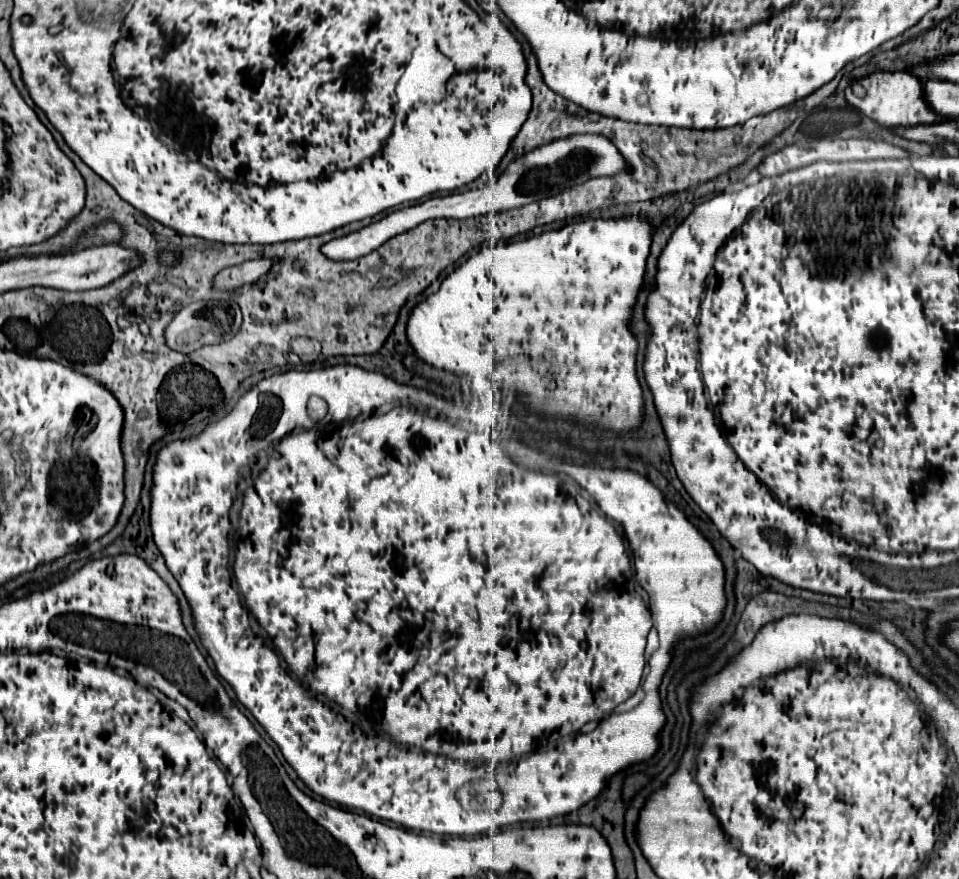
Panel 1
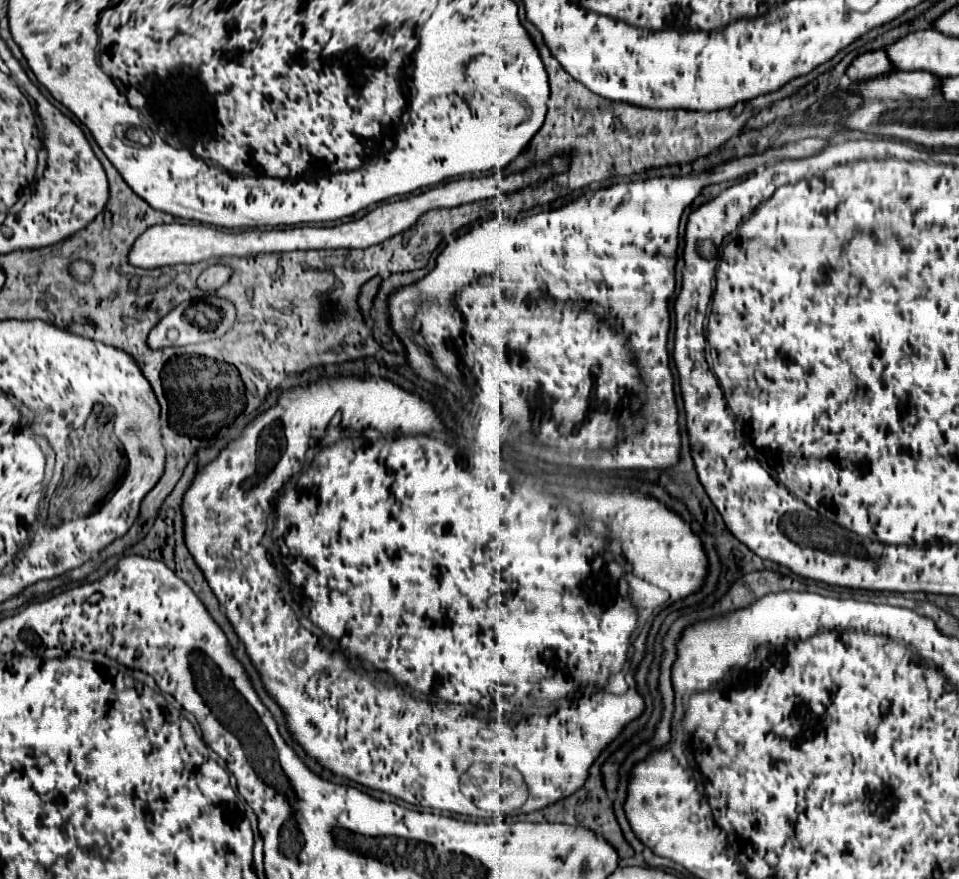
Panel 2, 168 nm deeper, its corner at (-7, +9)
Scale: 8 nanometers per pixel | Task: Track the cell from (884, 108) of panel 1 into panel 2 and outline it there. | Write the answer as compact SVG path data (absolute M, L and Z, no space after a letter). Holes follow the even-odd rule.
M871 50L861 56L857 56L849 66L847 66L847 76L851 82L859 80L869 80L871 76L879 76L883 72L891 72L893 66L883 50Z

